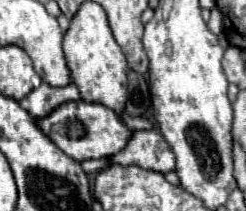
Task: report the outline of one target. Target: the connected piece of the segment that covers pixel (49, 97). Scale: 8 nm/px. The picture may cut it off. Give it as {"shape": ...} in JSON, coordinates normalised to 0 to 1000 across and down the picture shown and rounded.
{"shape":[[[167,393],[159,422],[102,450],[77,479],[77,498],[93,498],[93,517],[110,517],[110,536],[126,536],[134,564],[175,564],[207,526],[224,526],[248,488],[313,479],[313,469],[321,469],[321,422],[297,393],[272,412],[248,412],[248,422],[207,412],[191,393]]]}

